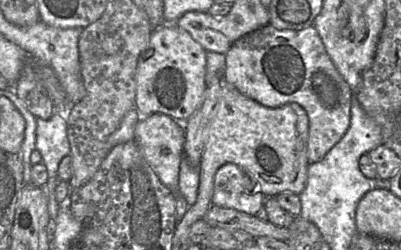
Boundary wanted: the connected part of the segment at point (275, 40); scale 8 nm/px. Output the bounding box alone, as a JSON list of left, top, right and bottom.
[223,24,354,164]

